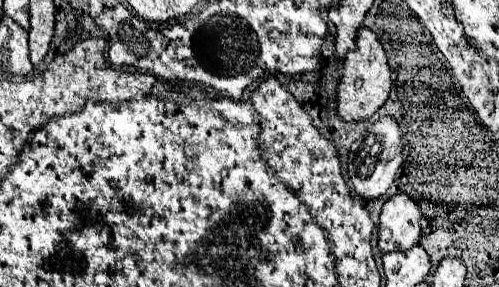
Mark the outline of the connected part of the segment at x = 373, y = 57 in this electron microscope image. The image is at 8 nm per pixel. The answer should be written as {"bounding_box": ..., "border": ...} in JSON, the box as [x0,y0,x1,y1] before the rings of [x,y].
{"bounding_box":[338,27,392,121],"border":[[[360,27],[354,43],[356,43],[356,51],[346,53],[344,73],[338,85],[338,113],[346,121],[358,121],[374,115],[384,105],[392,89],[392,71],[388,65],[388,57],[374,31]]]}

